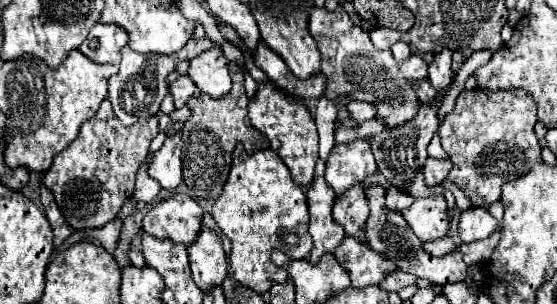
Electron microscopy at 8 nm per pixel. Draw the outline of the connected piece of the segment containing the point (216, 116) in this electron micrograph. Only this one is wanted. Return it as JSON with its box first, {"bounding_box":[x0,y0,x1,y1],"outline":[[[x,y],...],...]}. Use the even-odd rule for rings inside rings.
{"bounding_box":[183,73,267,203],"outline":[[[231,73],[233,87],[227,95],[213,99],[209,95],[199,95],[189,99],[191,117],[183,123],[183,179],[187,187],[193,191],[193,197],[201,203],[213,203],[229,175],[231,153],[237,143],[243,143],[249,151],[265,149],[267,139],[253,129],[247,117],[247,95],[243,87],[243,75]],[[199,131],[211,131],[213,135],[197,135]],[[257,147],[257,149],[255,149]]]}

